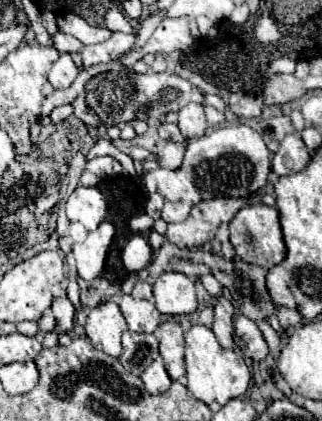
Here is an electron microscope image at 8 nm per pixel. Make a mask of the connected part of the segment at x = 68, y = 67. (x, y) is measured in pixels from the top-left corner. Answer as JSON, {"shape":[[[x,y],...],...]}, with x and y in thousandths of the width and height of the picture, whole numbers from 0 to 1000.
{"shape":[[[193,126],[186,140],[161,154],[149,173],[149,192],[161,197],[168,211],[205,211],[224,202],[236,178],[242,178],[242,159],[230,154],[217,126]]]}

